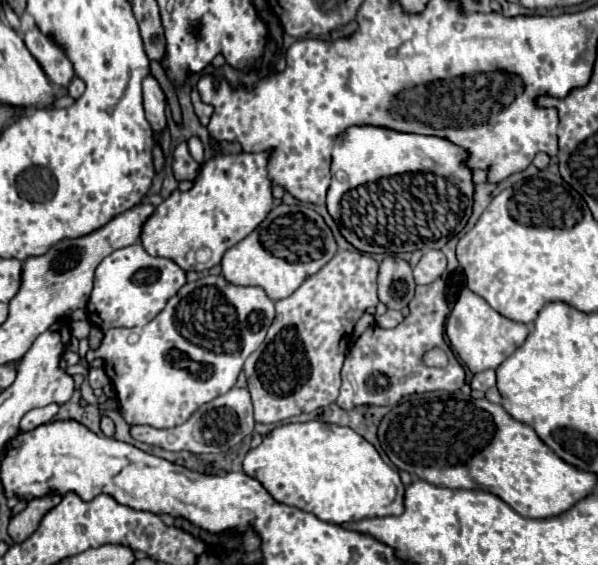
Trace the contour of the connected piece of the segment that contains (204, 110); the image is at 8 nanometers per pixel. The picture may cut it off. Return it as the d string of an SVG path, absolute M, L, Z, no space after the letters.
M196 88L192 89L191 101L196 115L202 125L207 126L211 115L213 114L213 107L209 104L205 104L201 101L199 93Z

